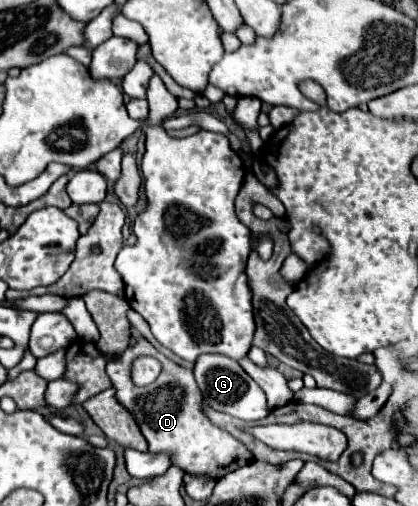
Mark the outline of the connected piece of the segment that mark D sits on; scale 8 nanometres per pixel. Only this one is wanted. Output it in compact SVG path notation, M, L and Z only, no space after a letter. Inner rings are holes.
M140 339L138 343L130 345L116 361L110 359L106 365L106 373L116 389L116 399L134 413L142 427L142 435L146 437L150 445L150 453L166 453L170 455L170 461L176 461L176 465L190 475L208 475L214 479L220 479L230 465L246 465L252 459L252 453L230 433L218 429L208 421L208 417L202 411L202 393L194 381L194 375L190 369L184 369L164 357L158 349L154 349L146 339ZM150 355L160 361L162 371L158 379L146 387L136 387L132 383L132 363L134 359Z

